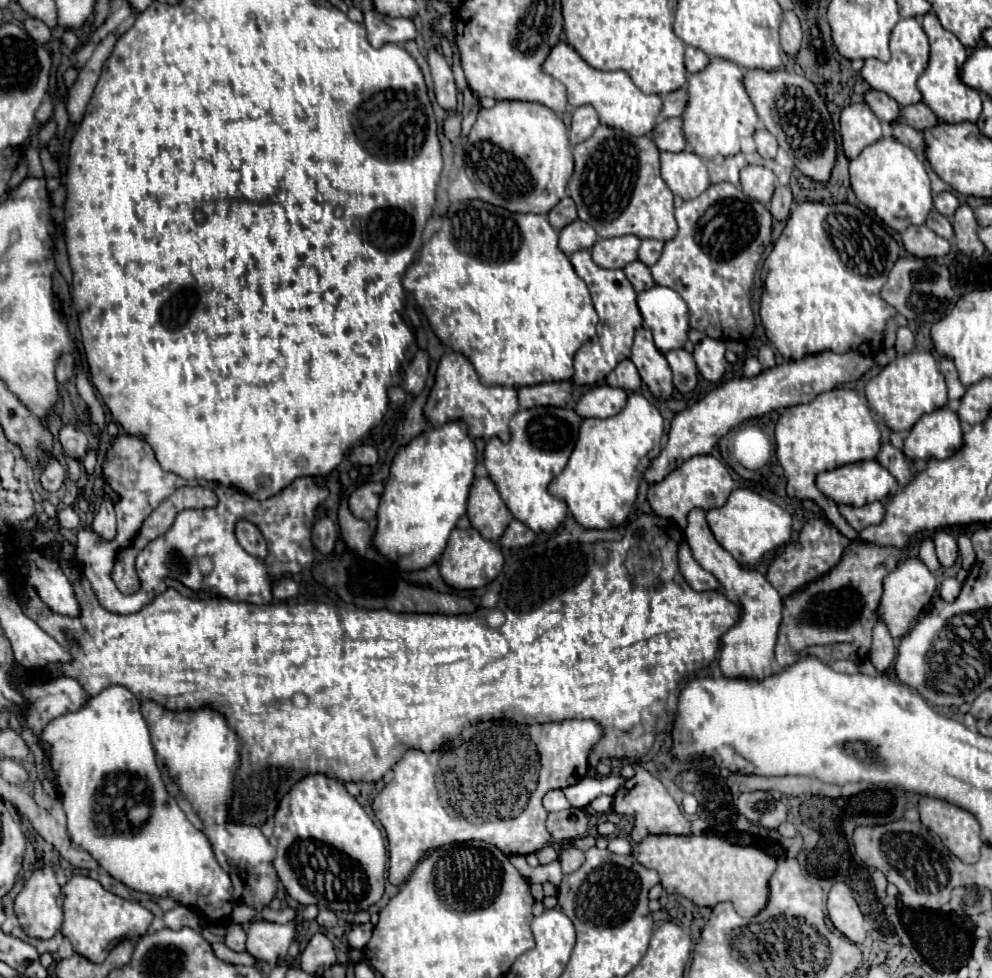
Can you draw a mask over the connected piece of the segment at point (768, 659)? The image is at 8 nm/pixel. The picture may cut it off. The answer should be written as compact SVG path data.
M694 508L688 514L686 542L688 542L694 558L698 560L698 564L716 576L726 598L730 602L734 602L742 612L738 624L732 626L720 638L720 670L724 676L732 676L732 678L738 678L738 676L758 678L758 680L766 678L772 674L774 644L776 644L778 626L782 620L782 598L760 572L742 570L738 566L738 562L732 558L732 554L716 542L704 516L706 516L706 512L702 508Z

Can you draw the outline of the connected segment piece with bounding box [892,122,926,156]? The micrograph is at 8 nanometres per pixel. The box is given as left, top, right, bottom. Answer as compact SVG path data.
M896 122L896 124L892 124L892 128L894 128L894 138L900 140L902 144L906 144L908 148L912 148L918 156L926 152L926 142L924 142L922 132L908 126L906 122Z

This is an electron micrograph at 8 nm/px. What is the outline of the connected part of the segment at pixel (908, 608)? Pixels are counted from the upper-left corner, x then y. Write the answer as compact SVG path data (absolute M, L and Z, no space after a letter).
M918 558L904 560L896 570L892 570L884 578L884 594L876 614L888 626L888 632L892 634L892 638L902 638L912 630L912 624L922 616L924 608L932 604L936 596L936 588L938 586L936 586L934 574Z

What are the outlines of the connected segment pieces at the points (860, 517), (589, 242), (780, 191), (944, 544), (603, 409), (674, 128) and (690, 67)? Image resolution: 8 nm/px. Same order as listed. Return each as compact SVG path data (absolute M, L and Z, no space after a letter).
M872 502L872 504L864 504L864 506L846 506L846 504L840 504L838 510L840 510L840 514L848 520L848 524L854 530L862 530L866 526L878 524L882 520L882 516L884 516L882 502Z
M574 220L564 230L560 230L560 250L566 256L572 256L578 250L588 250L598 240L596 230L582 220Z
M778 186L772 202L770 202L770 212L776 220L786 220L790 214L790 206L792 206L792 192L788 186Z
M938 530L936 536L934 536L934 546L936 546L938 560L940 560L940 564L944 568L950 568L950 566L956 564L956 560L958 560L958 544L948 532Z
M608 384L588 390L576 402L576 414L582 418L608 418L620 412L626 404L626 392L622 388L612 388Z
M682 118L660 120L652 132L654 142L660 150L668 152L682 152L686 148L686 136L682 130Z
M692 46L686 48L686 70L688 72L702 72L708 66L708 62L710 58L702 50L692 48Z

